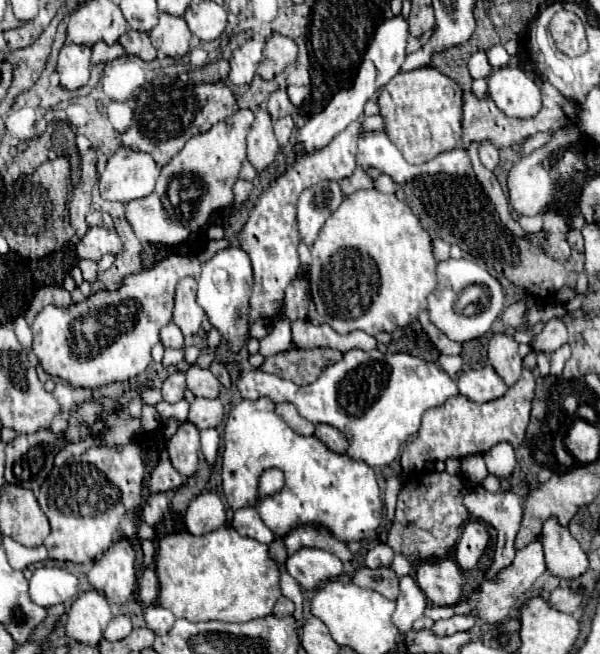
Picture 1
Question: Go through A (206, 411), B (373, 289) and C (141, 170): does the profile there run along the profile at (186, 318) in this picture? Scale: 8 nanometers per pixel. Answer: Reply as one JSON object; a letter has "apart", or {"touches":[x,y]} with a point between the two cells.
{"A":"apart","B":"apart","C":"apart"}

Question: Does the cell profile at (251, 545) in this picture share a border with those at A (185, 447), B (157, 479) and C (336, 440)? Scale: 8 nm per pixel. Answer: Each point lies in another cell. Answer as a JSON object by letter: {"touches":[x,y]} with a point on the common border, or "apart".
{"A":"apart","B":"apart","C":"apart"}

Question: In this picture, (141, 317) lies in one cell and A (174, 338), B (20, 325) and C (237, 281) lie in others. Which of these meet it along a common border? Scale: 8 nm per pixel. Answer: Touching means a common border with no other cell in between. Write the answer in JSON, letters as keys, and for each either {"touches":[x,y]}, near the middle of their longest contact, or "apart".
{"A":{"touches":[161,329]},"B":{"touches":[32,337]},"C":{"touches":[200,273]}}

